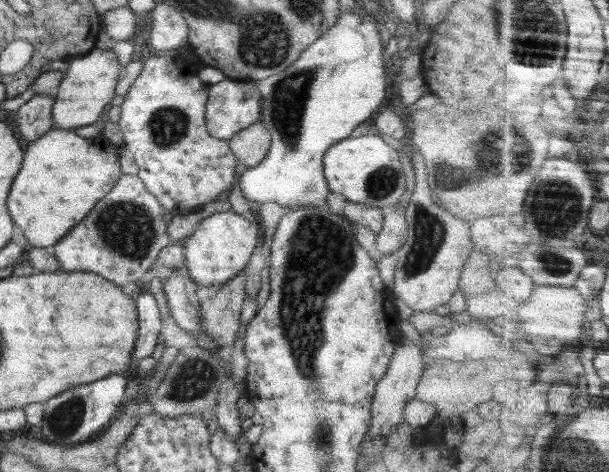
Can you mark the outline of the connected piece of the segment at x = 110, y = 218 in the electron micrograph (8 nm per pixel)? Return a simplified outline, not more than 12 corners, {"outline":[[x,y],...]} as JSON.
{"outline":[[122,173],[52,253],[64,272],[139,283],[174,239]]}

